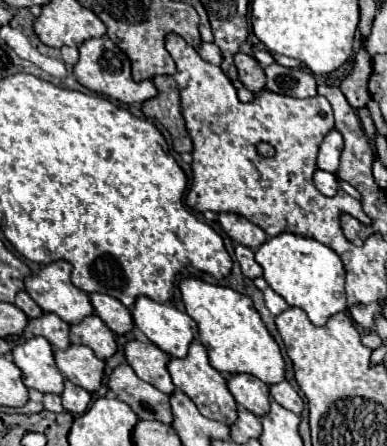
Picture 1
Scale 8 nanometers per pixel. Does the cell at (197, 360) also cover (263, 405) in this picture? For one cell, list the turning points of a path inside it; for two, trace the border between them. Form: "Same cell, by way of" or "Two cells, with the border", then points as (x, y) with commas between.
Two cells, with the border (226, 376), (227, 387), (229, 388), (231, 395), (233, 395), (233, 397), (235, 398), (236, 404), (238, 406)

